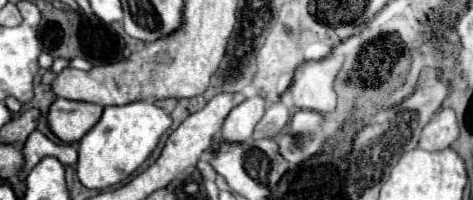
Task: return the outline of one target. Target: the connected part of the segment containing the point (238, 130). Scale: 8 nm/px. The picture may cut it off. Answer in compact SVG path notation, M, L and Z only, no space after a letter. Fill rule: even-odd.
M261 94L251 96L243 100L239 106L235 106L223 122L223 140L233 140L233 142L249 140L255 130L255 124L263 118L265 108L267 100Z

